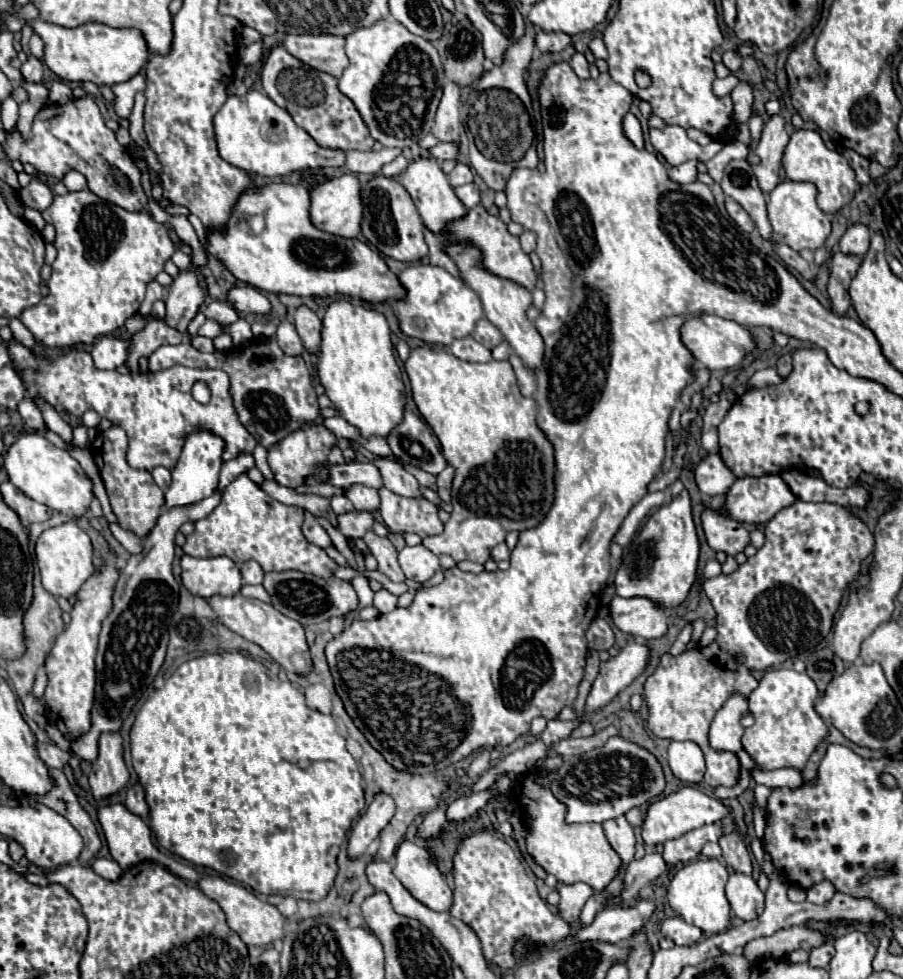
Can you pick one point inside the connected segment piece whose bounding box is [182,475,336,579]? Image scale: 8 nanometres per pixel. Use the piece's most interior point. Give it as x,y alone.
248,524

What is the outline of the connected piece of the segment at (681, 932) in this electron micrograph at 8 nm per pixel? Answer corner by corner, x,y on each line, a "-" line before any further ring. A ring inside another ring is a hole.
672,917
662,923
662,935
672,939
676,945
694,945
700,941
702,931
686,923
682,917

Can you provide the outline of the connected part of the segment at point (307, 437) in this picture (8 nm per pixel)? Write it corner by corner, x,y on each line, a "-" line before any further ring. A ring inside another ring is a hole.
312,423
306,429
298,429
294,433
290,433
290,437
284,437
282,441
278,441
278,445
272,445
268,449
268,465
274,473
276,483
282,487
290,487
290,489
304,485
308,475
318,473
318,469
322,469
326,465
326,457
334,445
336,445
334,433
330,433
320,423

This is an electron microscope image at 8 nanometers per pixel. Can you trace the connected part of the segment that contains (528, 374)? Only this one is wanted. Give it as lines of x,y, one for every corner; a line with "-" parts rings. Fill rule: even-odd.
510,355
510,363
514,367
514,373
518,377
518,387
520,387
520,393
524,397
532,397
532,393
536,391
536,377
534,373
522,363
522,359
518,355

